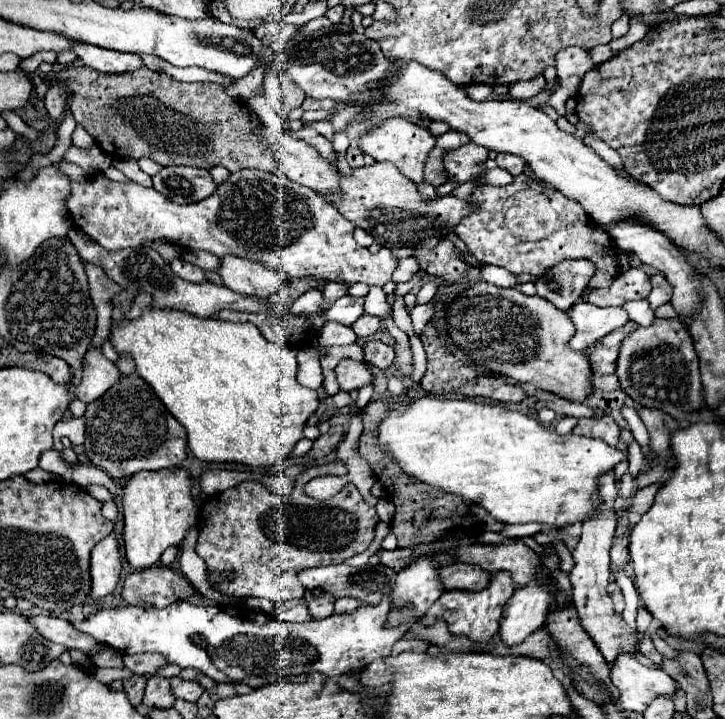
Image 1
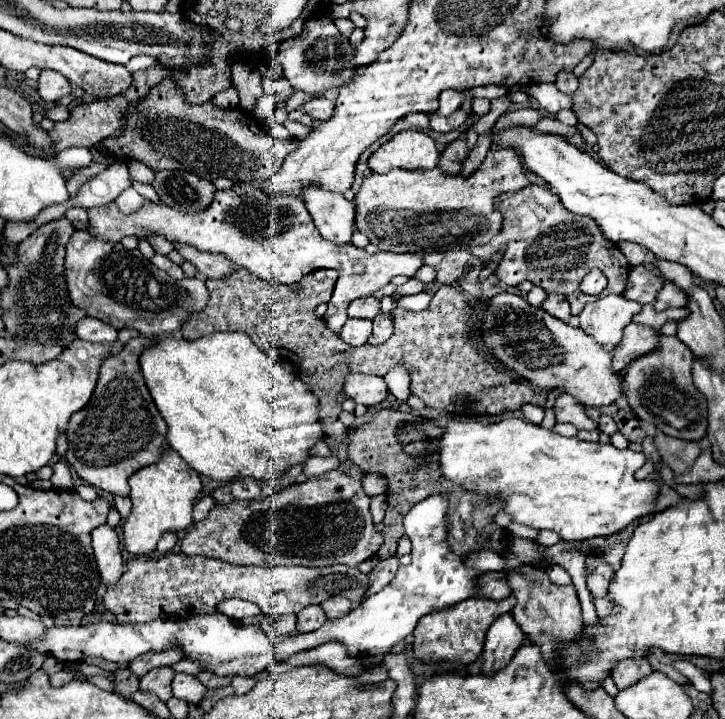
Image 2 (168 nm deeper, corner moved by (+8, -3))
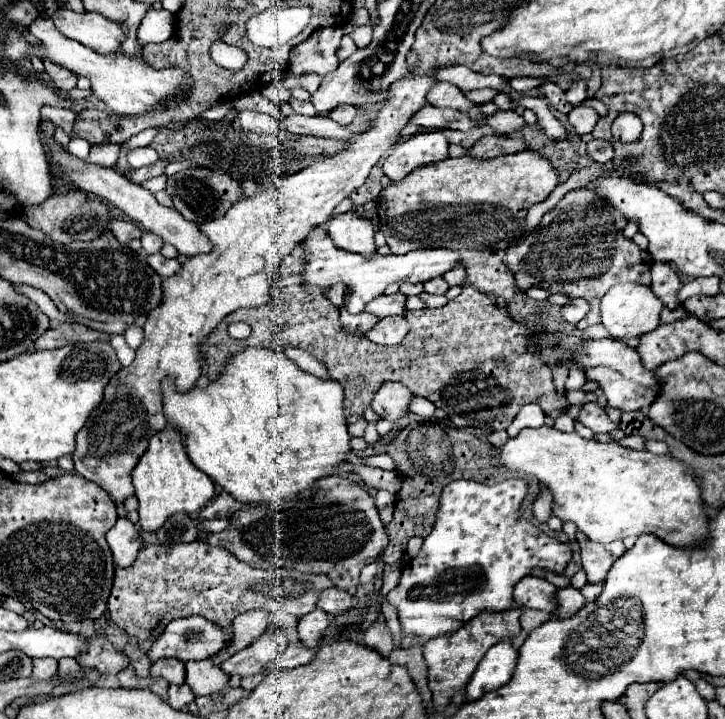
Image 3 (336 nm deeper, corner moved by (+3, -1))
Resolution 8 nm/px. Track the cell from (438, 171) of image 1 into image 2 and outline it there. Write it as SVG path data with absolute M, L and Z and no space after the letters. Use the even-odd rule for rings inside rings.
M457 139L447 145L443 155L439 157L439 167L445 169L447 173L459 173L463 169L465 159L469 157L469 147L465 139Z

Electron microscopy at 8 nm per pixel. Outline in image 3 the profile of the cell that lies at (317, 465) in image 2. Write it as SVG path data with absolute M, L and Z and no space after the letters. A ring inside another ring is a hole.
M374 455L374 457L364 457L362 459L366 465L374 465L374 467L382 467L382 469L394 469L394 461L388 455Z

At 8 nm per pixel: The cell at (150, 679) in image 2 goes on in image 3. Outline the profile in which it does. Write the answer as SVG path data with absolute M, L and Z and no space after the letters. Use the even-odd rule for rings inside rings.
M160 659L150 667L152 677L162 677L170 685L182 685L184 683L184 663L178 659Z

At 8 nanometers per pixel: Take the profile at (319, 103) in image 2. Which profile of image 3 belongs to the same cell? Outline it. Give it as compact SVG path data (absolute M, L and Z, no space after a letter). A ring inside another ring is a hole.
M338 105L336 109L332 109L332 111L328 113L328 117L330 117L332 121L340 123L340 125L348 125L348 123L352 123L352 119L356 117L356 107L352 107L352 105Z

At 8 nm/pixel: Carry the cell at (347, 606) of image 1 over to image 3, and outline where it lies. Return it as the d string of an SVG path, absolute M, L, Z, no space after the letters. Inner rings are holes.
M326 589L320 599L318 599L318 607L322 611L326 611L330 617L336 617L344 611L348 611L354 605L354 597L342 589Z

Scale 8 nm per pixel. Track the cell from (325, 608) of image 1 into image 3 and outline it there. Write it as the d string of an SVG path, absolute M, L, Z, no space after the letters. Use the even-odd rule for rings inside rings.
M314 609L312 613L298 619L298 637L306 647L316 647L320 637L326 633L328 625L330 625L328 613Z

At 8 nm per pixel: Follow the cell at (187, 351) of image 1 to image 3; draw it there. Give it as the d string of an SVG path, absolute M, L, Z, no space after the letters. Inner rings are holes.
M246 347L230 355L224 363L224 371L204 387L192 387L180 393L172 377L164 379L162 397L164 415L182 435L188 459L242 503L268 503L276 509L284 509L288 501L310 497L312 483L338 473L336 465L344 461L350 451L350 435L342 413L342 387L336 381L318 379L302 371L284 353L266 347Z

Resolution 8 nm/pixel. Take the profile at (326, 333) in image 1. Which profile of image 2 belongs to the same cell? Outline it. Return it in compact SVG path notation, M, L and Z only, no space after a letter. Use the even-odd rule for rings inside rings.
M241 183L229 191L217 191L213 203L197 215L185 215L163 203L145 201L133 215L123 215L115 203L101 209L89 209L89 221L89 233L105 241L117 243L125 235L145 239L149 233L157 233L169 241L193 245L199 251L221 253L235 265L245 267L253 275L271 283L291 285L315 269L337 269L339 277L335 291L323 317L335 333L339 333L347 321L347 305L351 301L377 293L397 275L415 277L419 267L425 265L423 255L417 253L367 253L353 245L333 245L315 229L303 201L289 195L273 199L255 183Z

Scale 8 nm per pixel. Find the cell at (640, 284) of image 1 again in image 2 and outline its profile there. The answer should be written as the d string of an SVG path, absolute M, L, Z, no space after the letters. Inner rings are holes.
M637 265L631 269L629 273L629 287L623 293L625 297L645 305L645 303L653 303L659 289L665 285L665 279L655 273L651 267L647 265Z

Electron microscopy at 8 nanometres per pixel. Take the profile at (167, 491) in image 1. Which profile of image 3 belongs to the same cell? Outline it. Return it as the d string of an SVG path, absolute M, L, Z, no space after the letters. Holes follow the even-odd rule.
M164 429L152 437L148 451L142 455L132 471L132 479L136 487L136 497L140 501L138 525L144 533L156 533L174 513L200 511L214 497L216 491L214 481L206 473L196 469L186 457L182 439L174 429Z

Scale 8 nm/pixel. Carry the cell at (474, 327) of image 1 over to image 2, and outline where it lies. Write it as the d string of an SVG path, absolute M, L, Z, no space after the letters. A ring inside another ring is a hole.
M499 293L493 299L489 299L487 317L483 321L483 341L507 369L519 373L531 385L547 389L547 391L561 387L585 407L611 405L623 395L623 387L621 387L623 375L615 373L615 369L613 369L613 351L607 351L597 341L591 341L591 337L587 337L587 333L583 333L583 329L575 329L575 327L559 321L557 317L551 317L543 309L529 305L519 295Z

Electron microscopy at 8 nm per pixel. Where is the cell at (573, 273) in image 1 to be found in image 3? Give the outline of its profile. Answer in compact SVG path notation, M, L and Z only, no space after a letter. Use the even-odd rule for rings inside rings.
M570 299L564 307L560 307L560 315L564 321L576 325L580 319L584 319L588 309L590 309L590 305L584 299Z

